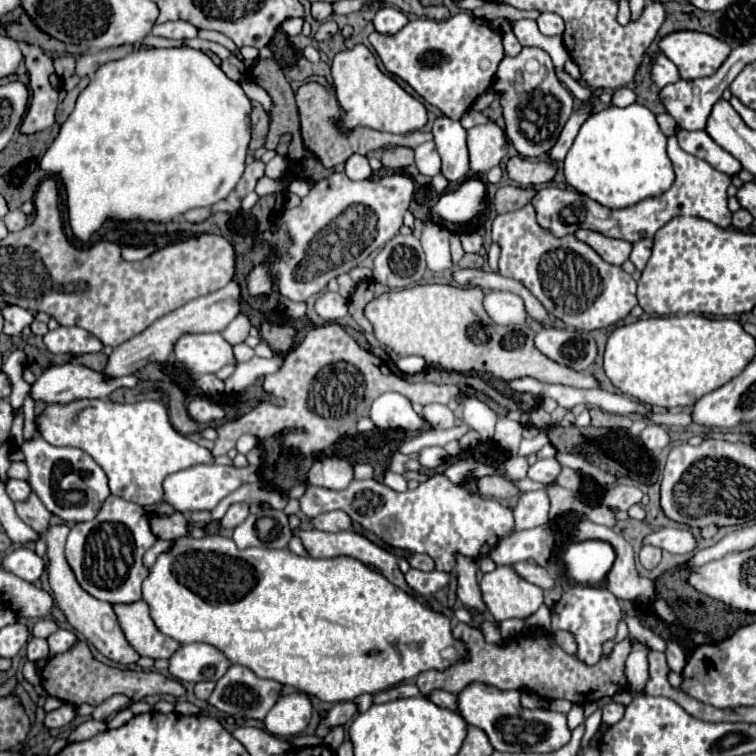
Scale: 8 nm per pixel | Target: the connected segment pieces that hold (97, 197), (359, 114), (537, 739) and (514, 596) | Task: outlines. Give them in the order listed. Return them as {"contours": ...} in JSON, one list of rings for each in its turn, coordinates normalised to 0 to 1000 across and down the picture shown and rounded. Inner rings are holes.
{"contours":[[[[237,62],[237,65],[197,65],[197,67],[179,67],[168,73],[165,78],[139,83],[128,91],[126,102],[120,110],[107,120],[102,128],[102,139],[97,149],[89,155],[89,160],[81,165],[78,179],[67,189],[67,194],[60,200],[54,210],[54,224],[62,229],[73,229],[81,234],[81,242],[89,255],[89,284],[91,284],[91,298],[94,306],[102,316],[118,319],[118,313],[142,292],[202,292],[202,295],[224,295],[229,287],[237,287],[247,282],[250,276],[261,274],[279,274],[287,266],[298,263],[311,245],[316,242],[321,224],[324,224],[324,208],[327,208],[327,194],[332,184],[332,134],[321,123],[319,112],[300,104],[300,99],[269,70],[261,65],[250,62]]],[[[472,60],[454,70],[446,70],[438,86],[446,131],[454,144],[454,168],[488,168],[512,176],[544,176],[560,171],[565,163],[565,144],[557,134],[544,128],[522,104],[504,97],[496,73],[483,62]]],[[[626,903],[607,917],[607,943],[618,956],[639,964],[657,993],[729,996],[750,985],[755,978],[747,943],[724,938],[692,938],[687,930],[687,914],[663,914],[639,903]]],[[[673,747],[642,758],[634,774],[655,821],[697,819],[718,798],[718,779],[689,766]]]]}

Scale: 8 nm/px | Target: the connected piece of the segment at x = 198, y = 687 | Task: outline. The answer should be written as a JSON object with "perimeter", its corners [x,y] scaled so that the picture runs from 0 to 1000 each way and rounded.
{"perimeter":[[[266,901],[266,903],[258,903],[258,919],[261,919],[261,925],[274,927],[276,919],[279,919],[279,914],[282,914],[282,909],[284,909],[282,901]]]}

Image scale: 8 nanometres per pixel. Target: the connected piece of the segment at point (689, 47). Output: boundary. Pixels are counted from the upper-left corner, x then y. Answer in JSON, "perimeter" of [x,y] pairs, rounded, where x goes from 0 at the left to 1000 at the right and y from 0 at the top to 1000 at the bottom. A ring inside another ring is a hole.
{"perimeter":[[[890,41],[872,52],[872,65],[893,83],[901,104],[943,99],[967,70],[962,57],[925,41]]]}

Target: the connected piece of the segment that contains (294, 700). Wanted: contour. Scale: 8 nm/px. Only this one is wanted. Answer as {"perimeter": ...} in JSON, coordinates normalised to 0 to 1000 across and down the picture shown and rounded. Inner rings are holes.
{"perimeter":[[[385,917],[369,922],[361,938],[351,948],[351,962],[366,975],[398,972],[411,951],[414,933],[403,917]]]}

